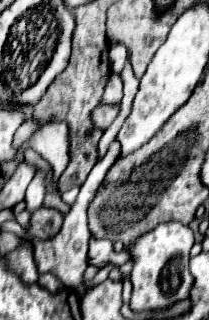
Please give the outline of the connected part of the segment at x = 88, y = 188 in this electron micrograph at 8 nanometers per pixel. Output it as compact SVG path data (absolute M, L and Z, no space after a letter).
M113 141L111 147L109 147L109 151L107 151L107 155L105 155L101 161L97 161L97 165L91 169L87 181L83 183L83 187L81 187L81 191L79 191L79 195L77 195L77 201L73 203L71 211L67 213L67 217L65 217L65 221L63 221L61 231L59 231L55 237L51 237L51 239L45 239L45 241L43 241L43 239L37 239L37 241L35 241L35 263L37 263L37 269L39 269L41 273L43 273L43 271L51 271L51 273L57 275L69 289L79 289L79 287L83 285L83 275L85 275L85 269L89 267L87 243L89 243L89 235L91 235L91 233L89 233L89 227L87 227L87 209L89 209L89 205L91 205L91 201L93 201L99 185L103 183L109 167L117 161L119 153L121 153L121 147L119 147L117 141Z

